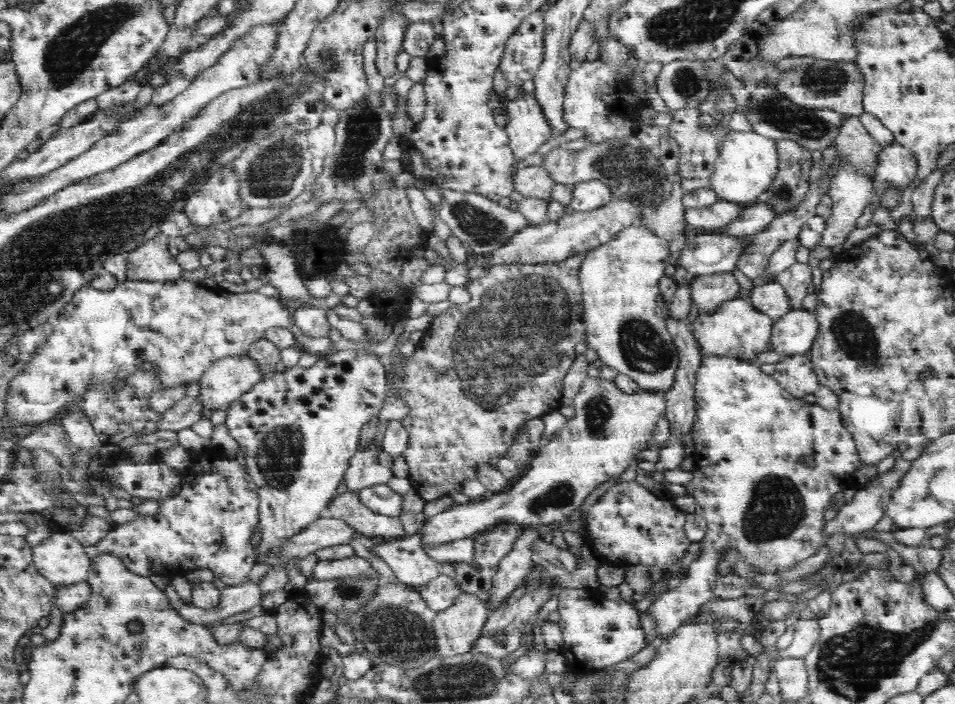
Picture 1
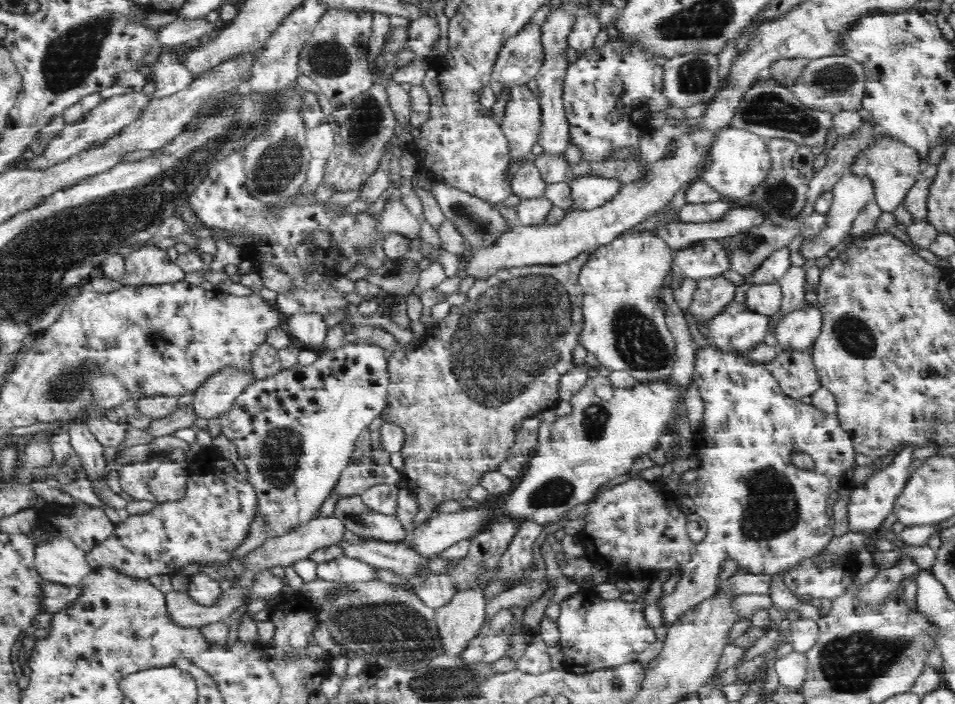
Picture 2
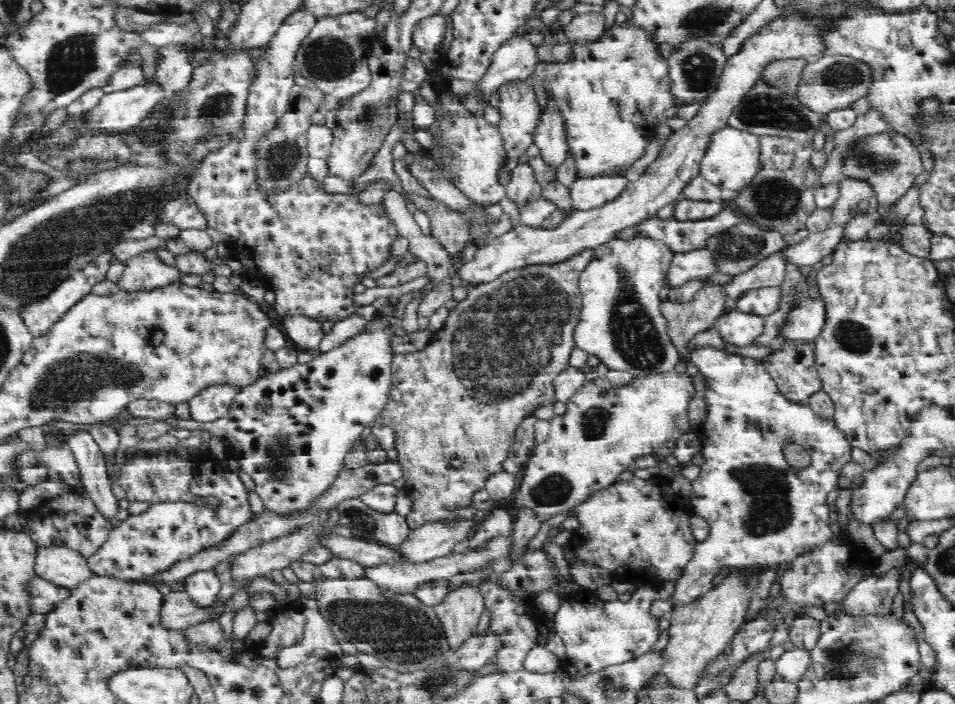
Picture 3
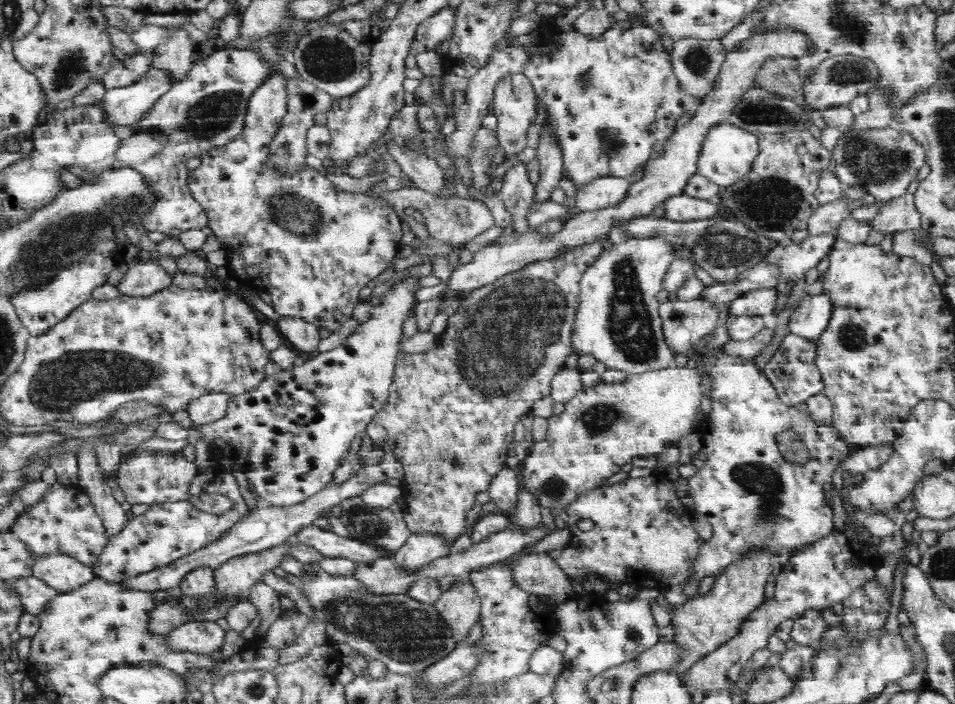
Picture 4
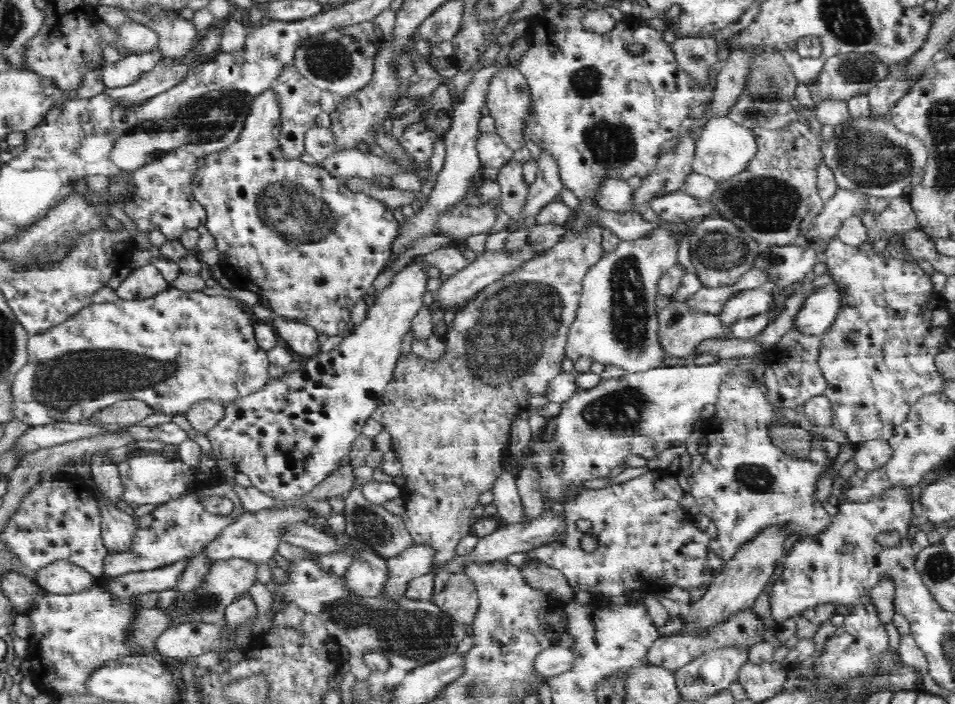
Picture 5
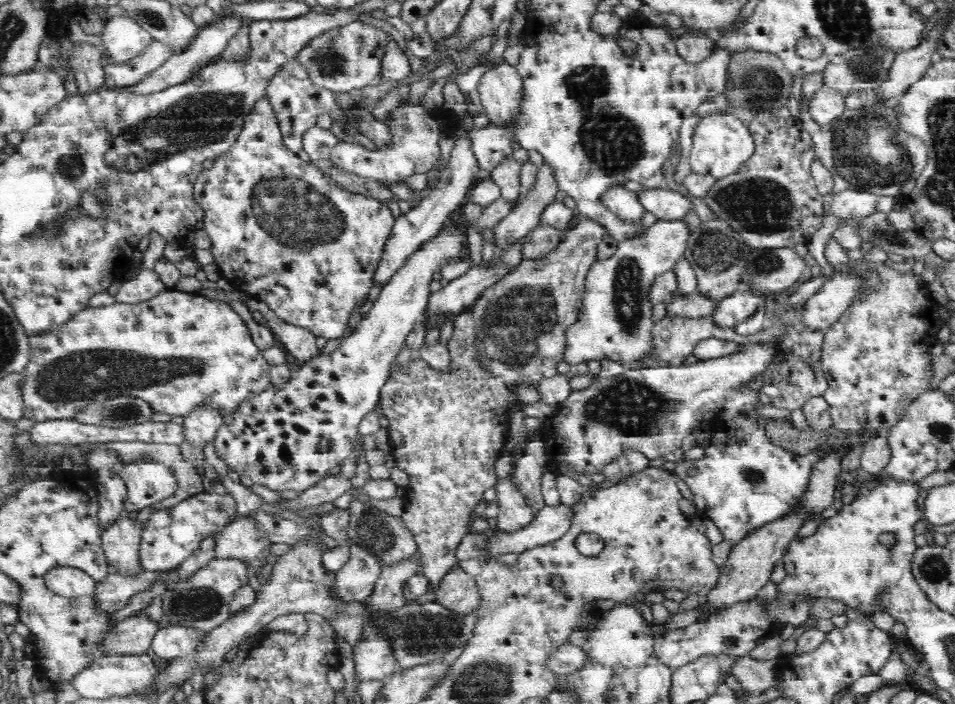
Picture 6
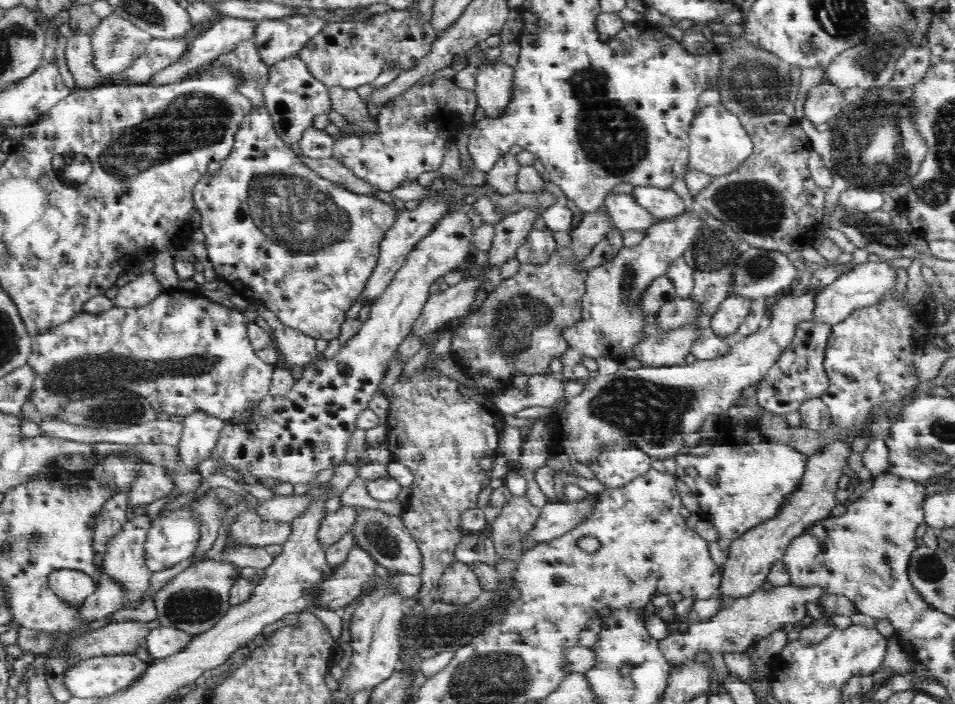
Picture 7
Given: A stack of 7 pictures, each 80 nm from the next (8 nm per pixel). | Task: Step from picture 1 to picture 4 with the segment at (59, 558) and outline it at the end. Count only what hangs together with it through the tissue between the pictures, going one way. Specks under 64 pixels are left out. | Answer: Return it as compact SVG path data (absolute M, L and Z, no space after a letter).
M65 552L38 557L34 561L33 576L58 592L69 592L95 578L90 567Z

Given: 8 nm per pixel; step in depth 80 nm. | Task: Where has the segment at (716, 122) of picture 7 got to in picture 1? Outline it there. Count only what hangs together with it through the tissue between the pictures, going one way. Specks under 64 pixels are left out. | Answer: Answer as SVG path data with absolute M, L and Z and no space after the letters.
M756 131L730 132L724 140L722 152L716 160L716 172L710 178L710 187L715 190L720 200L750 204L756 202L760 194L772 186L778 174L780 157L776 139L758 134Z

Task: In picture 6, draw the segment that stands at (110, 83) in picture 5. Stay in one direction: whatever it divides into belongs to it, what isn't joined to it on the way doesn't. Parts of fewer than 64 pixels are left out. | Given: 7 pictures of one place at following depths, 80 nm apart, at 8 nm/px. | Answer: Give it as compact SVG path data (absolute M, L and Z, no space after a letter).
M156 39L143 53L123 63L104 63L105 87L121 90L138 84L147 74L156 70L173 52Z

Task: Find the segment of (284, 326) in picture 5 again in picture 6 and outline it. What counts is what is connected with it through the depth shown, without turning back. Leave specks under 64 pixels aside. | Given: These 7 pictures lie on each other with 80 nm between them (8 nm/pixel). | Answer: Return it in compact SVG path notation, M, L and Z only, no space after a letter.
M249 298L241 301L250 308L250 312L258 310L264 314L266 325L272 330L275 339L286 350L290 358L302 363L309 362L322 354L318 350L318 338L308 329L296 324L288 324L281 320L264 302Z

